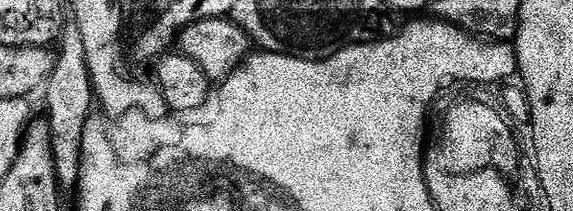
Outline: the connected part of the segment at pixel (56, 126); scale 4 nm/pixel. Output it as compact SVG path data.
M73 18L65 23L58 48L60 52L57 53L56 65L44 88L44 95L46 94L46 106L49 112L46 118L53 136L57 180L59 187L65 191L73 187L75 189L81 181L81 160L84 153L83 130L94 108L94 93L90 82L90 71L86 66L83 36L80 34L78 22Z

